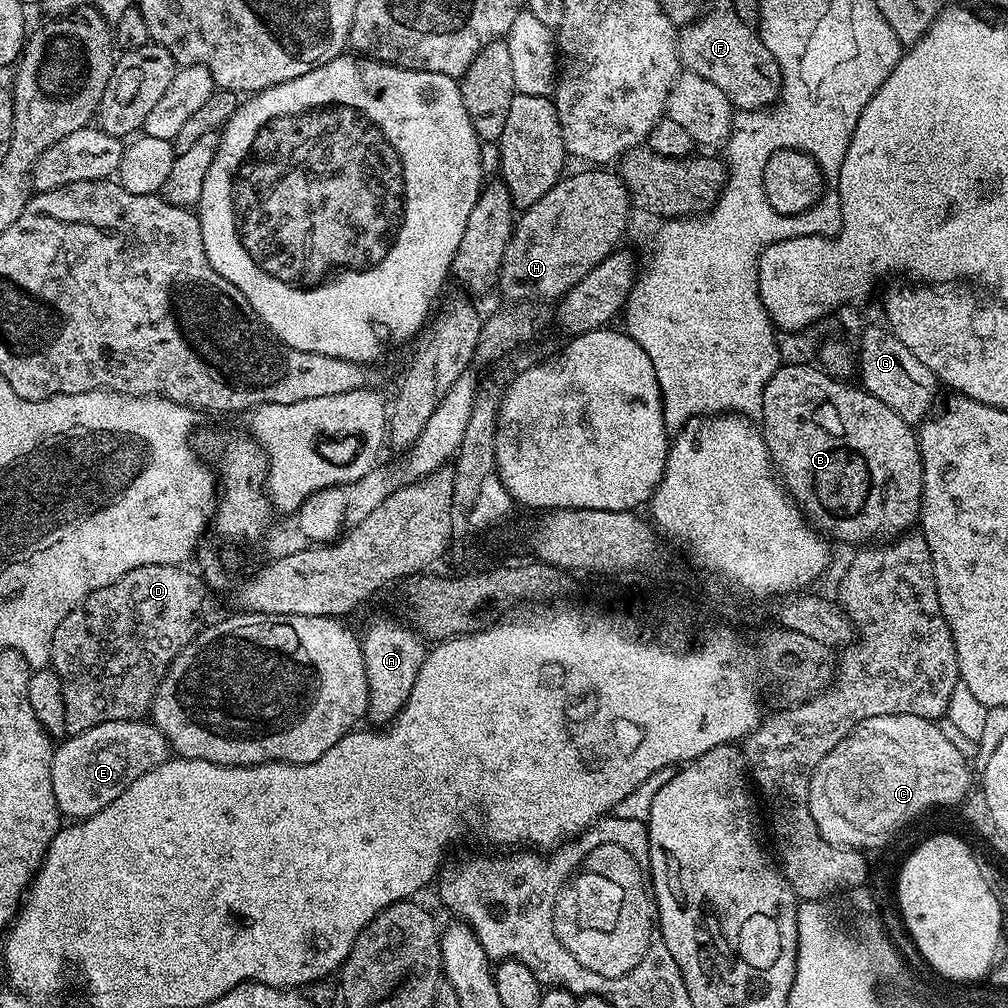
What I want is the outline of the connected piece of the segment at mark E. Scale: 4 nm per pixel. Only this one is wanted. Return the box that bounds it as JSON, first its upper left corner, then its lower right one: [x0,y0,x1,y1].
[51,720,170,819]

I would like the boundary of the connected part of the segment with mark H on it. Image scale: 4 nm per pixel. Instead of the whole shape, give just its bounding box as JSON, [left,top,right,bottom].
[499,166,633,302]

